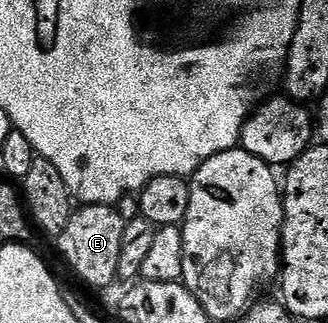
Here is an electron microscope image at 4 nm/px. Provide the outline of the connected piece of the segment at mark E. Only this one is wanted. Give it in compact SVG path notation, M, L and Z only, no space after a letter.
M82 205L71 214L64 233L56 243L66 263L90 287L106 287L118 279L120 237L124 237L126 223L110 205Z

